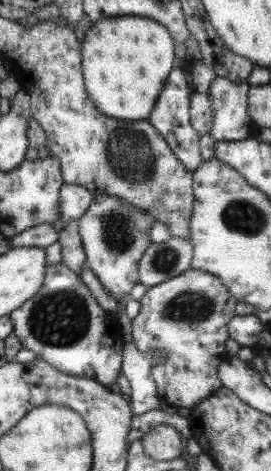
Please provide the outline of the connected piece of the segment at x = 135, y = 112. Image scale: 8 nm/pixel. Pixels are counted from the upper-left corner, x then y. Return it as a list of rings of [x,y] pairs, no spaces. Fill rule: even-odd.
[[[139,16],[100,17],[84,30],[81,43],[82,77],[85,92],[97,112],[115,119],[147,119],[170,70],[175,66],[174,42],[164,26]]]

